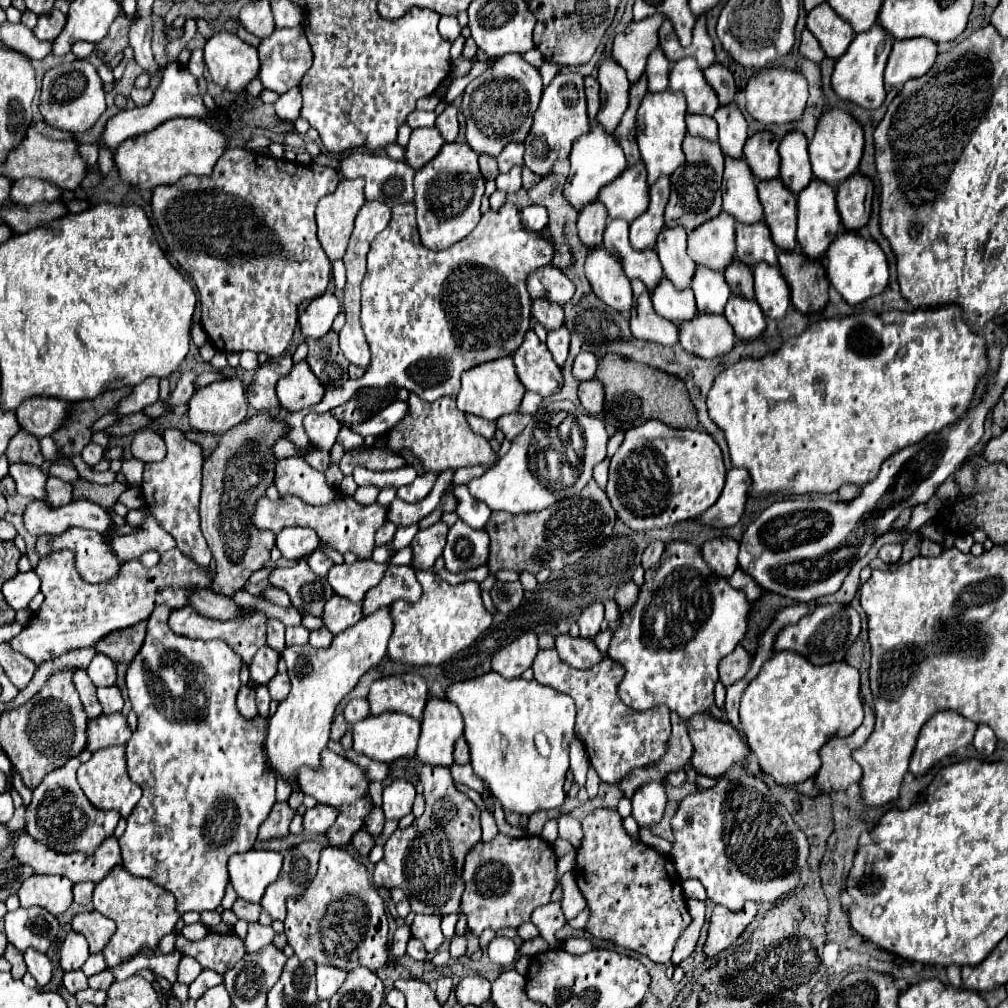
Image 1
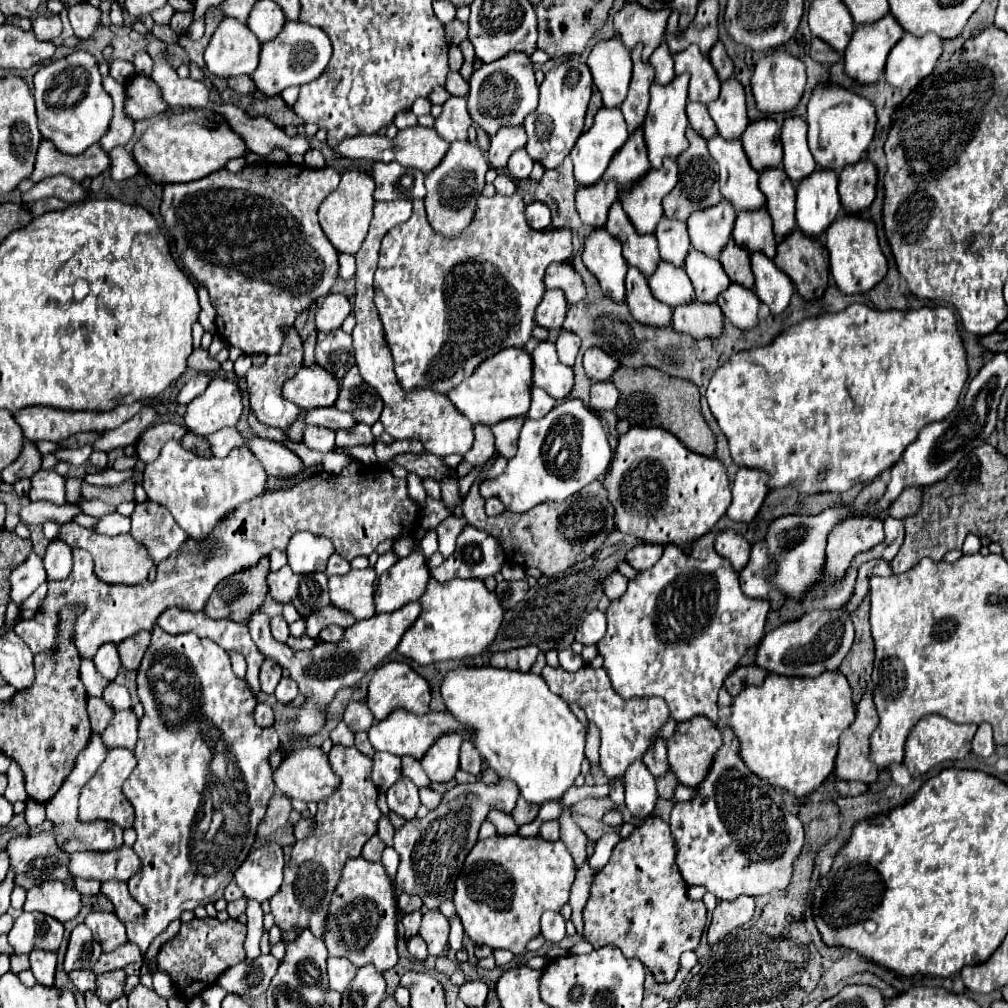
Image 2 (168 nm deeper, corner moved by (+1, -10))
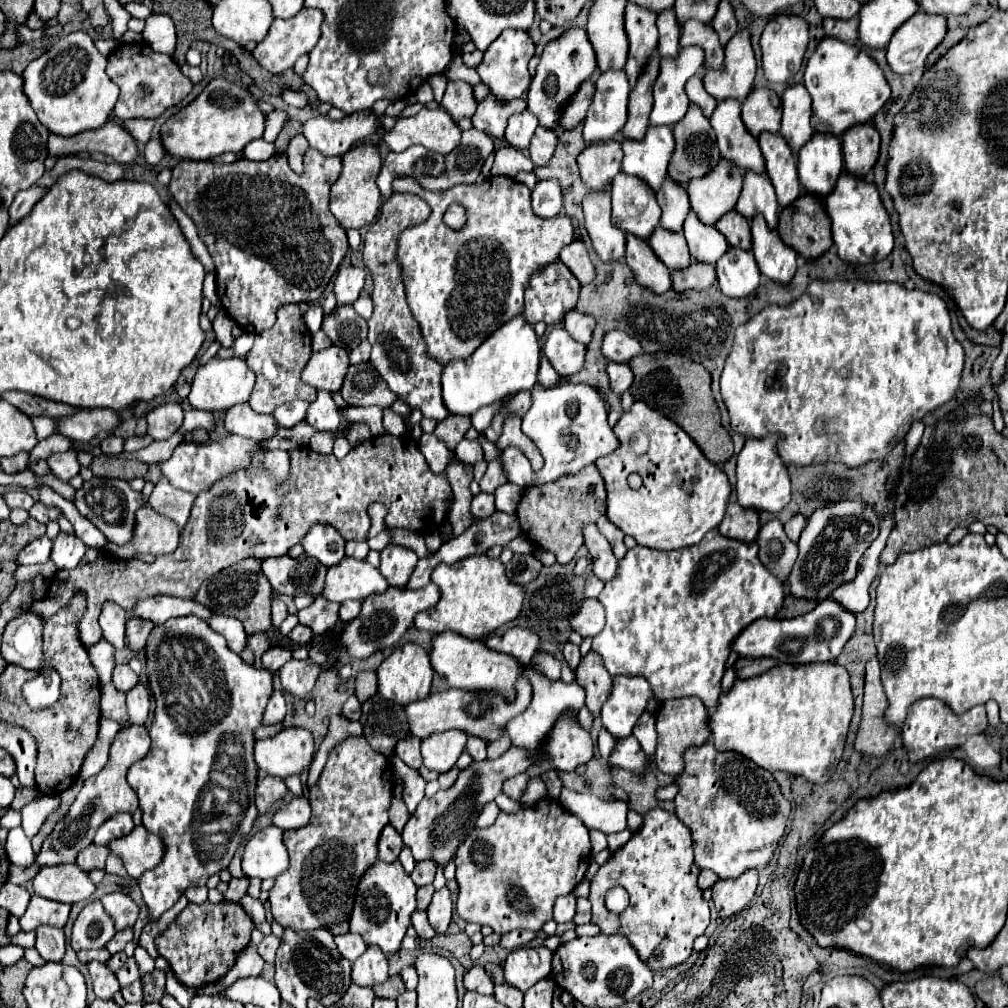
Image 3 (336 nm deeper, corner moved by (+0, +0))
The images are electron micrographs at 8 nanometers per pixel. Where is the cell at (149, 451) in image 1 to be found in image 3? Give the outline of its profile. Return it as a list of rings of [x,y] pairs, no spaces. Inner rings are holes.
[[[166,403],[152,409],[148,415],[148,435],[154,439],[168,439],[184,421],[184,411],[178,403]]]

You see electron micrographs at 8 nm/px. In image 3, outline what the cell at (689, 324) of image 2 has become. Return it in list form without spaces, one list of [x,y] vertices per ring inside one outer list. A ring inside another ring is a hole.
[[[694,261],[688,269],[680,269],[680,273],[672,273],[672,285],[678,293],[686,289],[708,289],[716,283],[714,265],[702,265]]]

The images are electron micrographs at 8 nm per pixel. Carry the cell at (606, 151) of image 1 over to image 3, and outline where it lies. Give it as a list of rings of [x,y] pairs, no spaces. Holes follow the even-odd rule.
[[[624,71],[602,73],[596,81],[596,93],[584,119],[584,141],[608,141],[616,137],[628,113],[628,75]]]

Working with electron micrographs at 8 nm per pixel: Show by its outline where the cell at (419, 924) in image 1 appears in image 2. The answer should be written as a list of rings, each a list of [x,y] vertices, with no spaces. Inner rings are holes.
[[[427,911],[423,915],[419,935],[427,943],[429,955],[441,955],[441,951],[447,947],[449,921],[439,911]]]

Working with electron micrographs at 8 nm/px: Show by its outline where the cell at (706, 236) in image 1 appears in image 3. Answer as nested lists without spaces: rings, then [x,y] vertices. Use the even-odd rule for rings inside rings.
[[[720,159],[720,165],[716,165],[708,177],[696,177],[696,181],[688,183],[690,205],[702,223],[714,225],[724,213],[734,209],[740,189],[742,169]]]

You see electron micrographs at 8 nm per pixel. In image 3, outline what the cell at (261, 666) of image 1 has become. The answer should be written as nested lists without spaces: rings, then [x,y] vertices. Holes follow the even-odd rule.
[[[270,647],[262,655],[262,667],[268,671],[278,671],[286,661],[292,659],[292,651],[286,647]]]

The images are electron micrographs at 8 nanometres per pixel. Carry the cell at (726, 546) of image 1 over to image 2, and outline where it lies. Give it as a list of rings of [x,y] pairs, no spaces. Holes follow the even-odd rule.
[[[721,531],[715,539],[715,551],[723,559],[727,559],[735,567],[735,571],[741,571],[749,561],[751,545],[735,531]]]

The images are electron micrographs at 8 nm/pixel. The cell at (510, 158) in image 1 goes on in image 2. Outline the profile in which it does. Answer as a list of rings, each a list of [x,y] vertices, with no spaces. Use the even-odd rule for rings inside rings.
[[[503,127],[499,133],[491,139],[489,149],[489,165],[497,171],[503,171],[507,166],[507,159],[511,157],[511,151],[517,151],[519,147],[525,147],[527,135],[523,127]]]

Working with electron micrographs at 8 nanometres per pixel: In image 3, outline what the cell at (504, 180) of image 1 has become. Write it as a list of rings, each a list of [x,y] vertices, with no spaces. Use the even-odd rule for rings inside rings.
[[[528,109],[524,113],[516,113],[508,119],[508,129],[506,129],[506,141],[512,147],[518,149],[528,149],[532,133],[536,131],[538,121],[536,115],[532,115]]]

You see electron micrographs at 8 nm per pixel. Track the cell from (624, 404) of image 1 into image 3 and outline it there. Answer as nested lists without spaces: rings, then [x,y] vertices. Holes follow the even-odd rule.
[[[642,353],[636,355],[630,361],[630,367],[634,371],[634,383],[630,387],[634,399],[646,401],[650,407],[664,413],[668,419],[678,423],[702,449],[704,457],[708,461],[722,465],[734,455],[734,443],[730,439],[730,433],[722,427],[718,405],[712,397],[712,377],[708,369],[702,365],[686,359],[684,355],[654,355],[654,353]]]

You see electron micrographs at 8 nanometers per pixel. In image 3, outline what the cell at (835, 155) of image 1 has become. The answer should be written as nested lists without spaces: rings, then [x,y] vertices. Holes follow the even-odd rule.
[[[822,37],[808,57],[804,85],[812,95],[812,129],[842,135],[858,123],[870,123],[876,111],[888,101],[890,85],[878,63],[856,45]]]

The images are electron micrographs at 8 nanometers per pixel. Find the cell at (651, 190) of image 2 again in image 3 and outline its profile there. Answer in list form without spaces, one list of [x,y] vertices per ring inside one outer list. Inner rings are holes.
[[[648,125],[644,141],[624,141],[622,137],[622,149],[622,171],[644,179],[654,191],[658,191],[668,173],[668,163],[674,151],[672,127],[660,125],[652,129],[652,125]]]

